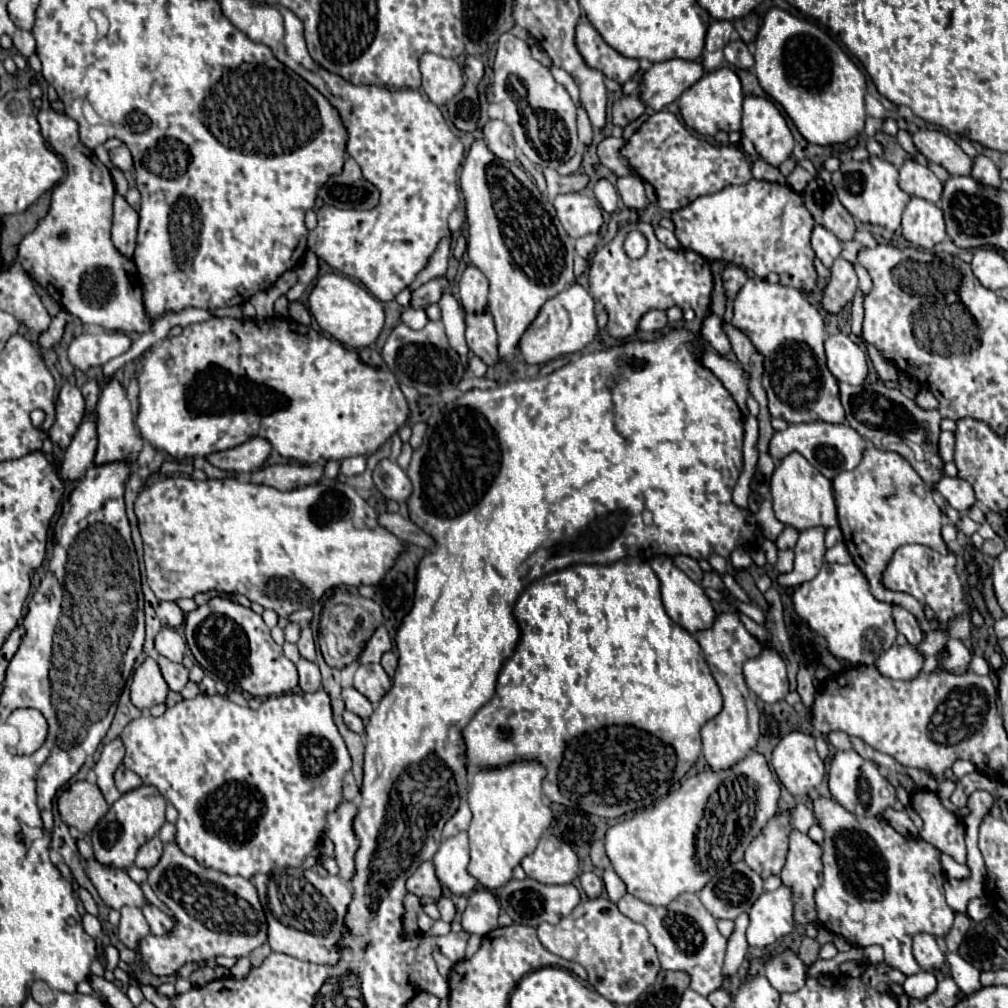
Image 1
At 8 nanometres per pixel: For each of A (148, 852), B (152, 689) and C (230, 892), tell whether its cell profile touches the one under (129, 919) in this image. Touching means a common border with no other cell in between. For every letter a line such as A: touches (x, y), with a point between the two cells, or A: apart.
A: apart
B: apart
C: touches (139, 939)

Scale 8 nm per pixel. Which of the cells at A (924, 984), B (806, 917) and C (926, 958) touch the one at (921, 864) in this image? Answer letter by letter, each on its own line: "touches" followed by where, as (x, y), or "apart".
A: touches (913, 973)
B: touches (820, 883)
C: touches (912, 947)

